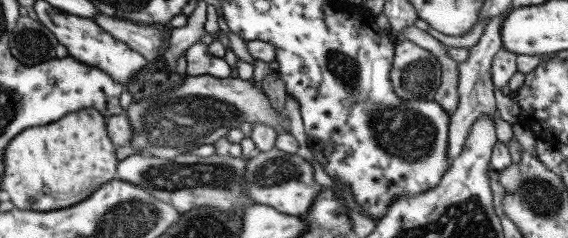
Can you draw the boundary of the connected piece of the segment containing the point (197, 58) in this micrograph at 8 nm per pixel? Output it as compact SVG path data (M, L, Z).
M204 42L194 44L186 53L186 72L190 76L200 76L210 74L216 78L228 78L233 70L228 60L223 57L216 57L210 52L210 46Z

